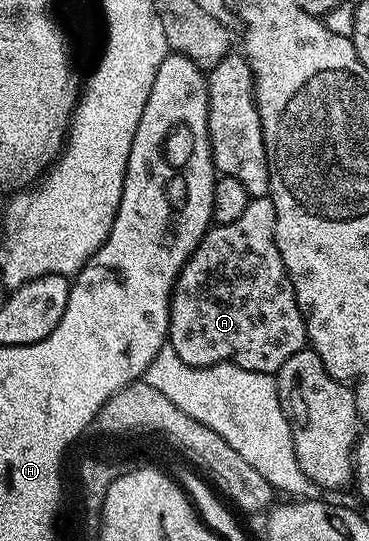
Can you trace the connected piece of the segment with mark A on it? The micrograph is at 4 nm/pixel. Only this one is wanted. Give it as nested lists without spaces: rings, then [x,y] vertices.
[[[267,196],[251,198],[248,208],[244,208],[232,224],[214,224],[206,231],[186,267],[178,274],[174,295],[170,298],[168,345],[180,360],[184,360],[184,364],[215,366],[231,362],[240,368],[277,375],[288,356],[296,356],[296,352],[307,349],[306,321],[274,239],[275,228],[276,208],[274,201]]]

